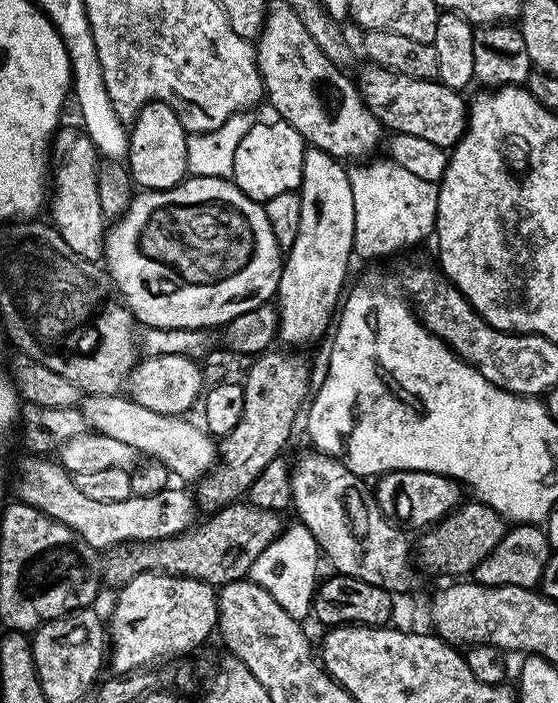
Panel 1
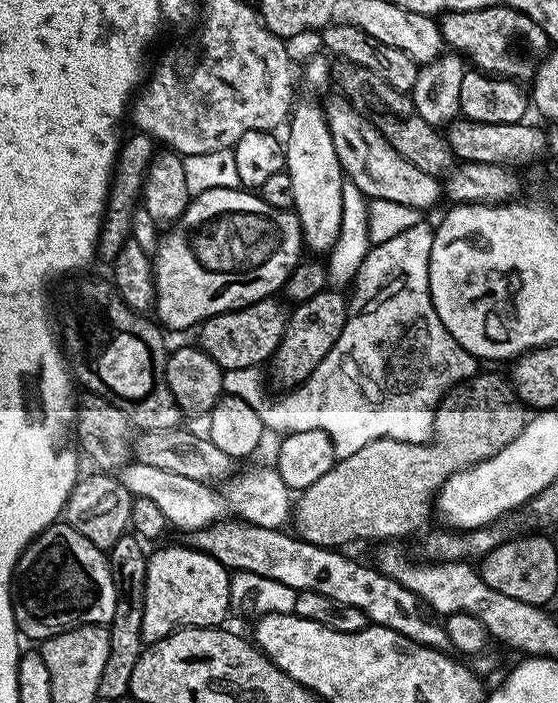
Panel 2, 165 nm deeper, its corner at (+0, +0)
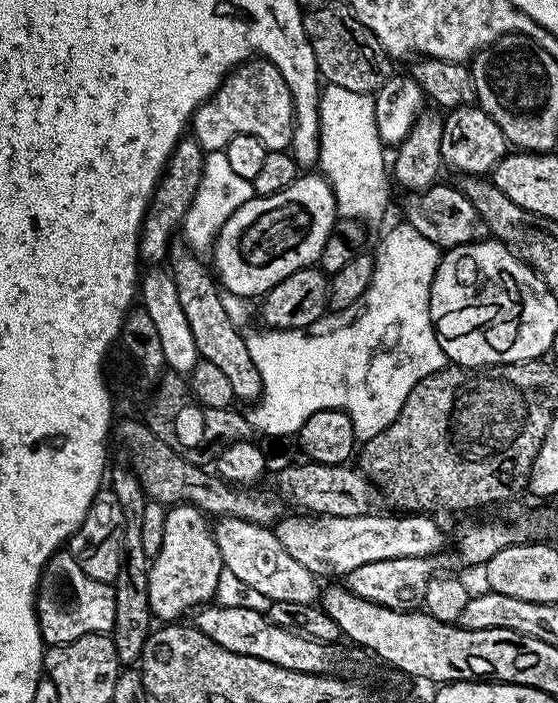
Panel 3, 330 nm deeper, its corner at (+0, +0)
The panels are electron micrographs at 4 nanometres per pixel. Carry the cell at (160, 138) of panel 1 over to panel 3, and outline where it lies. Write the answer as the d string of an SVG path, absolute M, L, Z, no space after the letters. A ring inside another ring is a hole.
M173 243L170 249L170 273L178 290L182 311L186 314L191 333L194 334L199 359L214 362L214 366L222 370L222 375L229 380L230 390L237 401L259 401L264 395L264 383L258 374L258 366L254 366L254 358L250 358L245 333L240 333L241 329L232 321L230 314L226 314L224 299L213 275L198 260L201 259L198 259L197 253L187 244Z

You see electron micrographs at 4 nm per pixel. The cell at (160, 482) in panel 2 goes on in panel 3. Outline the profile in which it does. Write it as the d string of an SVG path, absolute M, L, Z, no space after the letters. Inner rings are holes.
M221 516L215 521L214 535L225 569L234 574L246 587L258 590L258 594L266 594L269 602L277 600L311 604L317 599L317 577L286 552L271 527L246 522L233 516Z

